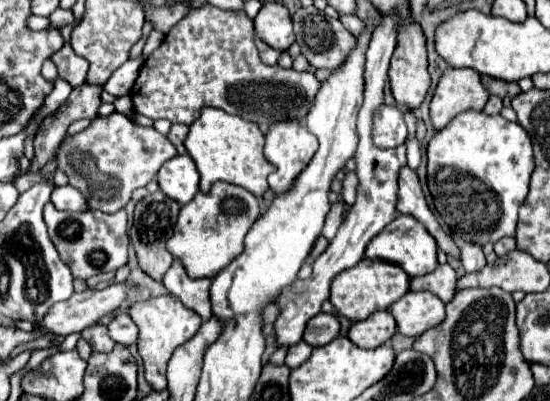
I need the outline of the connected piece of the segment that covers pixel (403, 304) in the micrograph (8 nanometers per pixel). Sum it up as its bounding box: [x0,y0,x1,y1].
[389,291,445,337]

